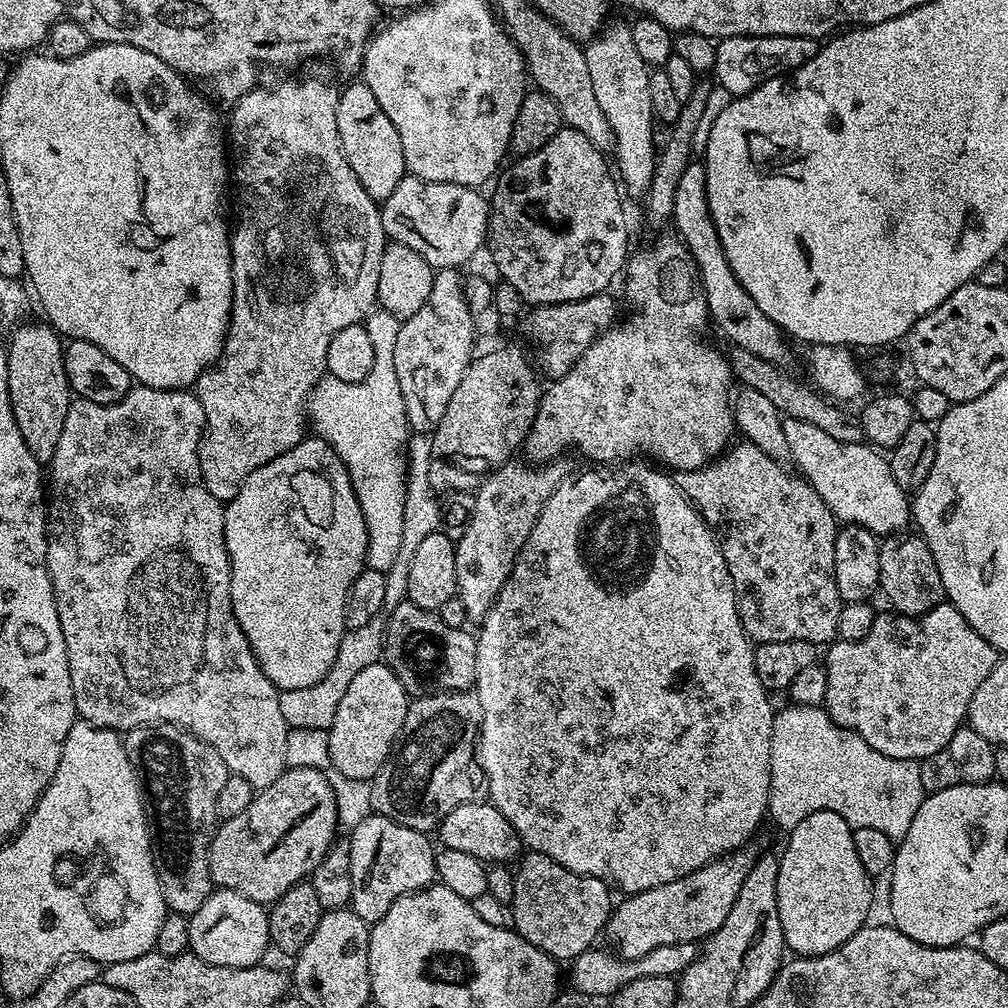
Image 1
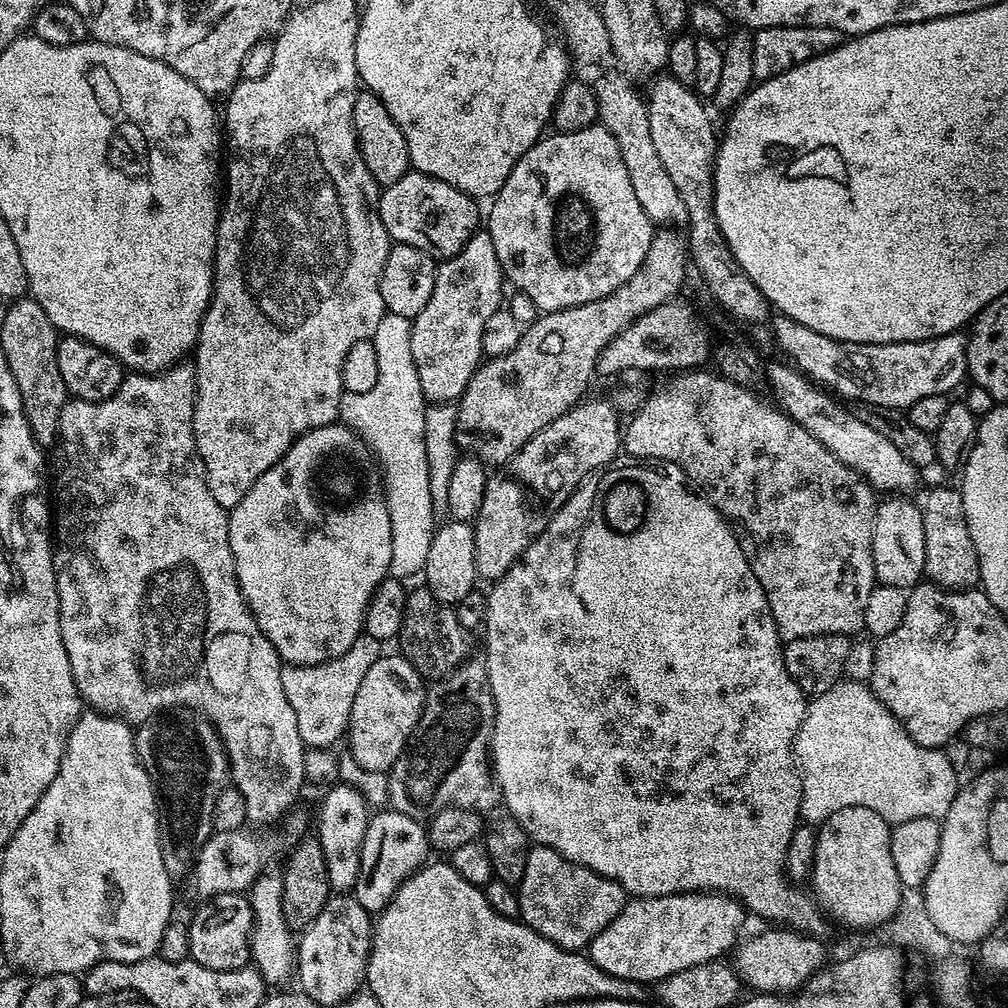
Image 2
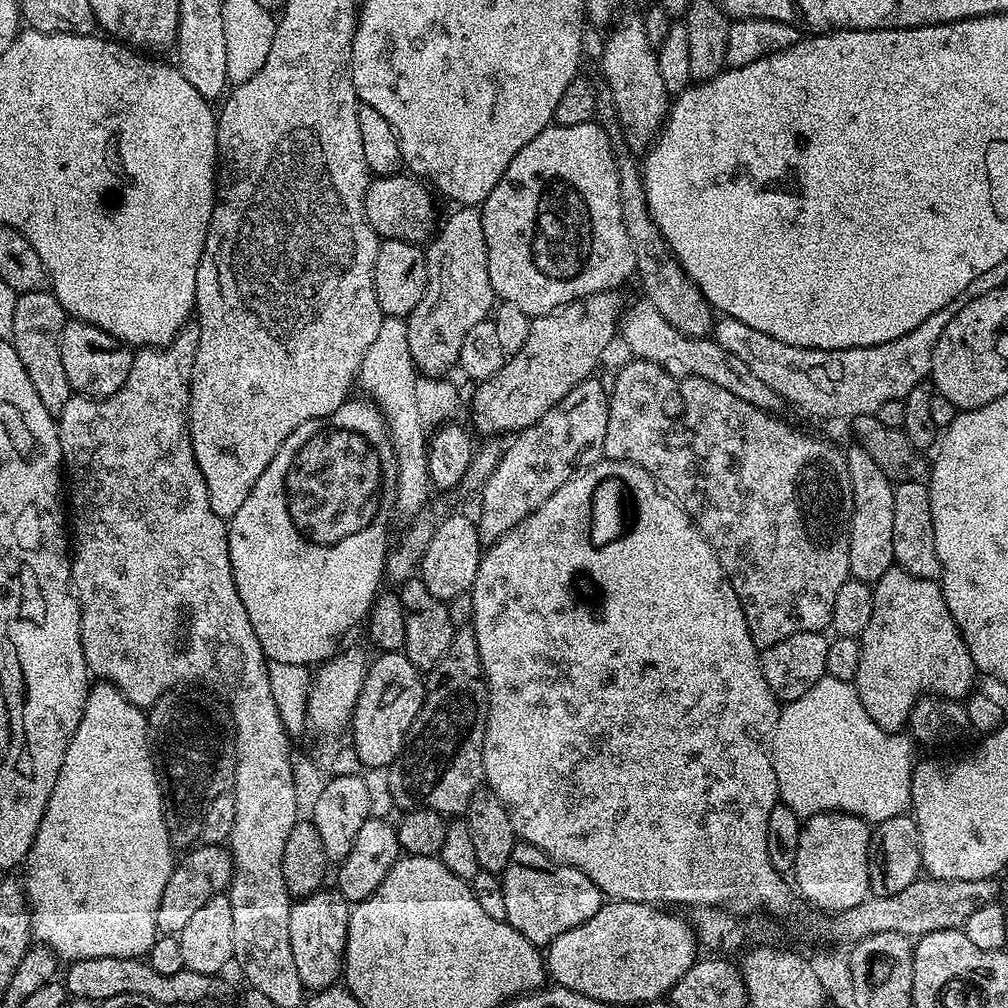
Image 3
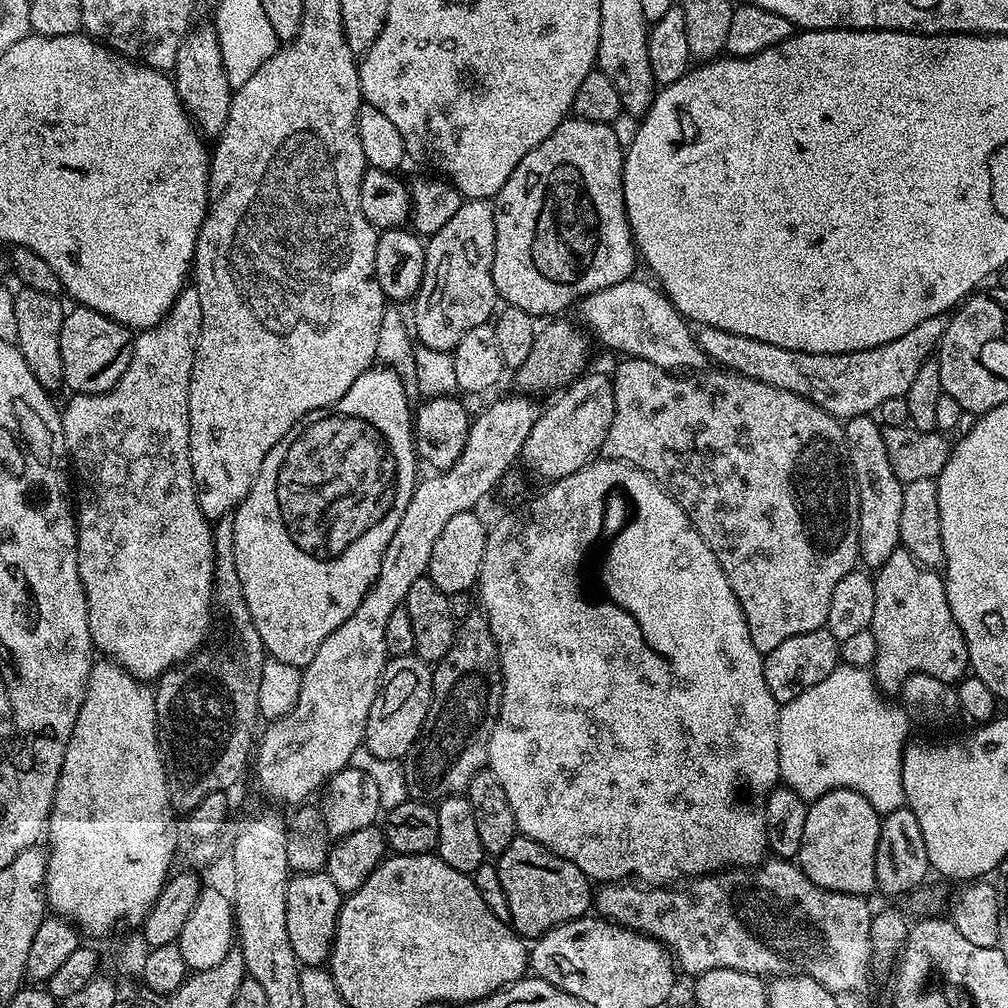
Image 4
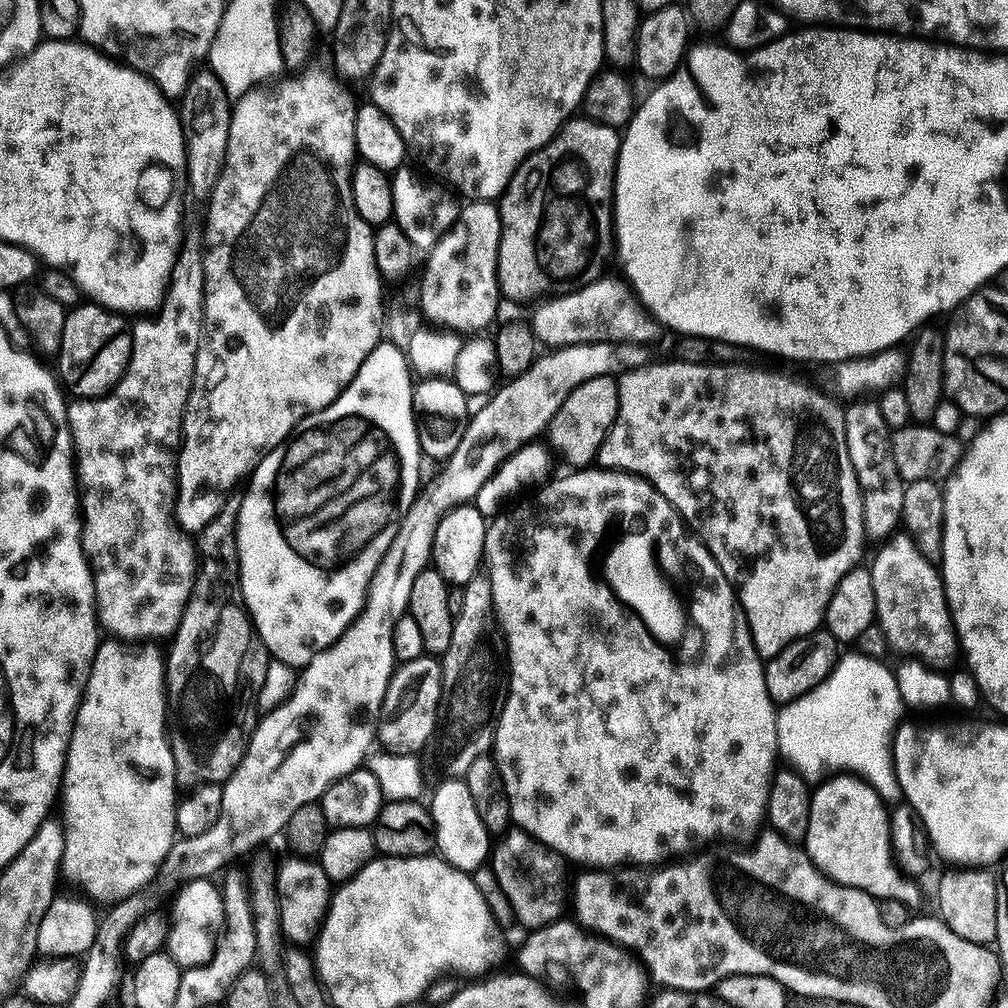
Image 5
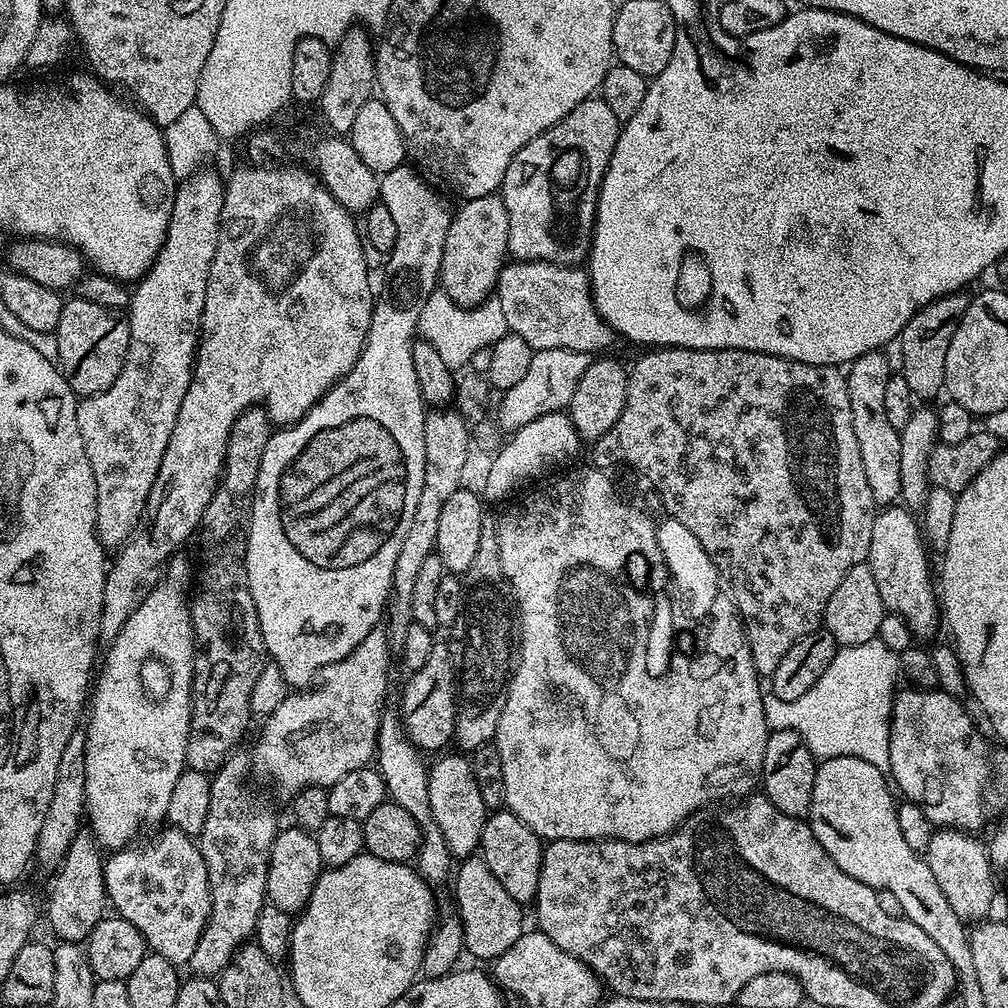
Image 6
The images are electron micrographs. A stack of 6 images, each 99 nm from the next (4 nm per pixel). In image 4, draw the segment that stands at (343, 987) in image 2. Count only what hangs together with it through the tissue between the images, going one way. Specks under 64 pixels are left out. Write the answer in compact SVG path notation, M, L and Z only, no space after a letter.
M327 871L301 872L289 879L286 890L286 934L290 934L290 946L294 946L294 954L301 965L320 966L331 957L341 903L342 893L334 882L330 882Z

